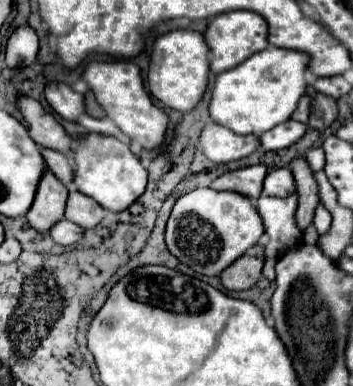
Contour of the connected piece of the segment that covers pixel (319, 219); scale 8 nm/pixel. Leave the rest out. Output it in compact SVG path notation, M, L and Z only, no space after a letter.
M321 203L318 204L315 211L313 222L319 235L327 233L331 226L332 216Z

